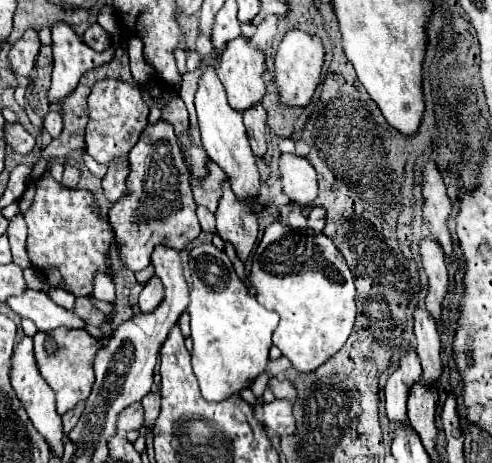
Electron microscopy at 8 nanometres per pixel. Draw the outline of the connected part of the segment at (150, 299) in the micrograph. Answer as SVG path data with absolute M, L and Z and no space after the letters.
M152 276L148 280L148 284L144 286L144 290L140 292L140 298L138 298L138 306L140 306L140 312L148 314L152 312L164 298L164 288L162 288L162 282L158 276Z

